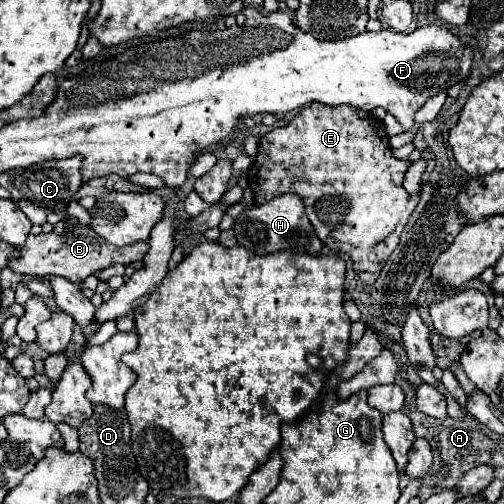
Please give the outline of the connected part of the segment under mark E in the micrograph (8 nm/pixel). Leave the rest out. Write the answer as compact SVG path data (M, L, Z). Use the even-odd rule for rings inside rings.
M311 102L309 106L303 106L287 126L273 128L261 138L259 152L249 166L247 176L255 204L265 204L283 192L301 196L305 212L321 242L331 252L349 256L361 282L371 286L389 258L389 252L393 252L393 240L397 240L419 202L417 194L411 196L403 188L403 176L409 166L409 160L397 160L391 154L385 126L373 114L355 110L353 106L321 106L321 102Z

